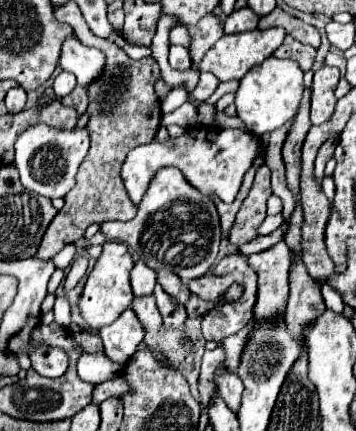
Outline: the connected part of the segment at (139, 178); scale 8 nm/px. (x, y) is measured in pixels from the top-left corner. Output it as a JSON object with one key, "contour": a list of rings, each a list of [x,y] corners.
{"contour":[[[190,127],[180,137],[170,137],[168,141],[154,139],[146,145],[132,149],[122,165],[122,181],[126,185],[130,201],[138,207],[156,171],[160,167],[178,167],[184,179],[192,187],[196,187],[202,195],[208,195],[208,197],[216,195],[224,203],[232,203],[242,185],[242,177],[252,165],[258,151],[260,151],[258,141],[240,129]]]}

